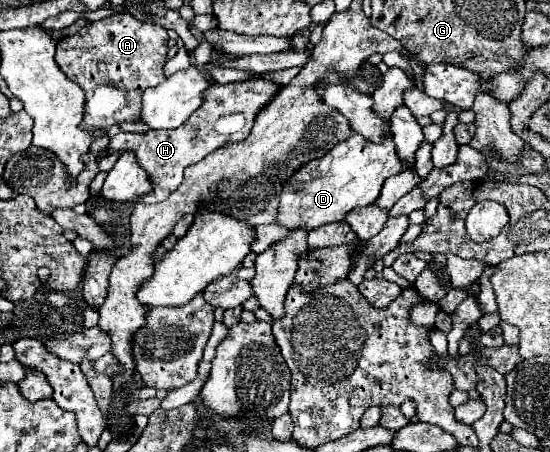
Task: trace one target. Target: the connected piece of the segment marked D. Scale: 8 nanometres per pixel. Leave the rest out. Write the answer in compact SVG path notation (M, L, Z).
M351 134L345 142L339 142L333 150L329 150L323 158L311 160L291 174L279 194L281 202L277 208L275 224L287 230L305 228L307 232L311 232L321 224L341 222L345 214L353 208L373 204L383 182L399 172L403 172L403 162L399 162L399 156L395 154L393 140L375 146L359 134Z

